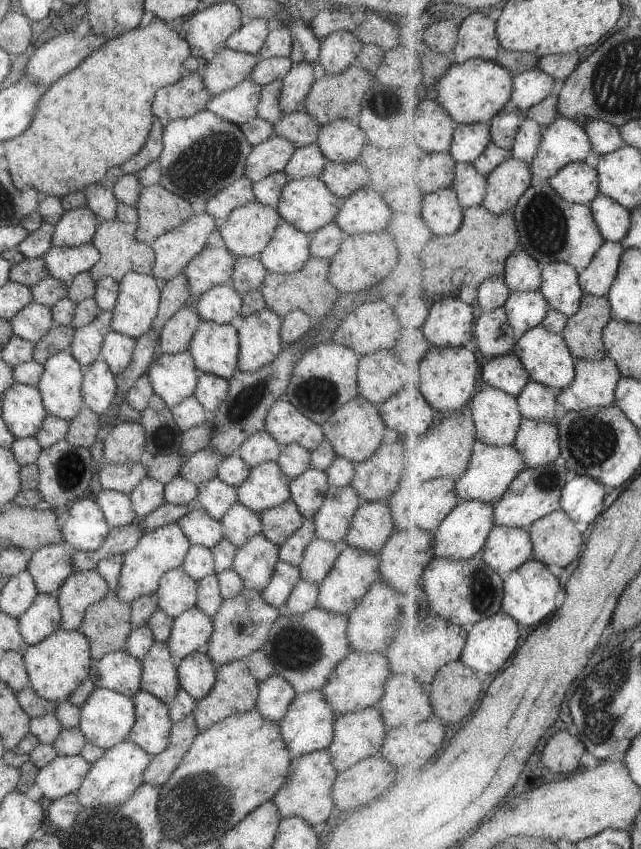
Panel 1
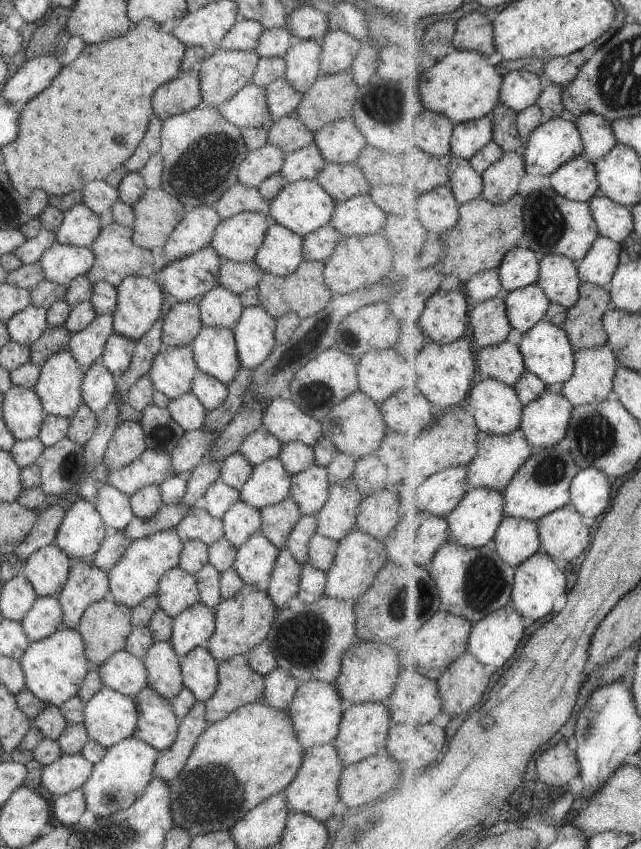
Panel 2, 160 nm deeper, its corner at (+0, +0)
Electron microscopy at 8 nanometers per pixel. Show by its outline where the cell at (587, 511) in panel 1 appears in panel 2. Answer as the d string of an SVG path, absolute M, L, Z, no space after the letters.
M598 466L581 469L571 483L573 506L585 518L597 518L605 514L611 506L611 482L609 475Z

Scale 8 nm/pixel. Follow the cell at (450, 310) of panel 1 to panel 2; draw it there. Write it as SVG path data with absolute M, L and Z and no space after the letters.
M437 291L427 300L418 323L431 341L449 344L459 340L470 323L465 292Z

